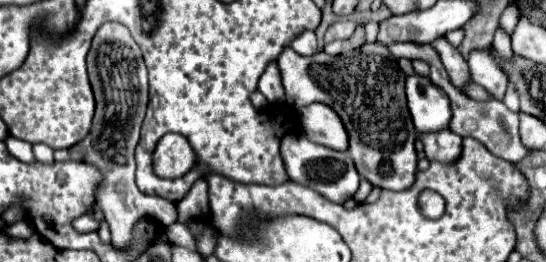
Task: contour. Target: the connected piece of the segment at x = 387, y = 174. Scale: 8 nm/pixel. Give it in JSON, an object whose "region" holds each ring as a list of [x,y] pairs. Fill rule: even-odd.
{"region":[[[374,42],[364,44],[356,50],[328,56],[326,52],[316,52],[312,56],[300,56],[292,48],[284,48],[278,56],[278,68],[284,86],[286,102],[298,109],[312,104],[324,102],[342,118],[348,134],[350,134],[350,156],[356,160],[358,172],[376,188],[386,190],[408,190],[416,180],[416,150],[414,150],[414,124],[410,120],[410,112],[406,106],[404,94],[404,72],[398,66],[398,60],[388,52],[386,46]]]}

